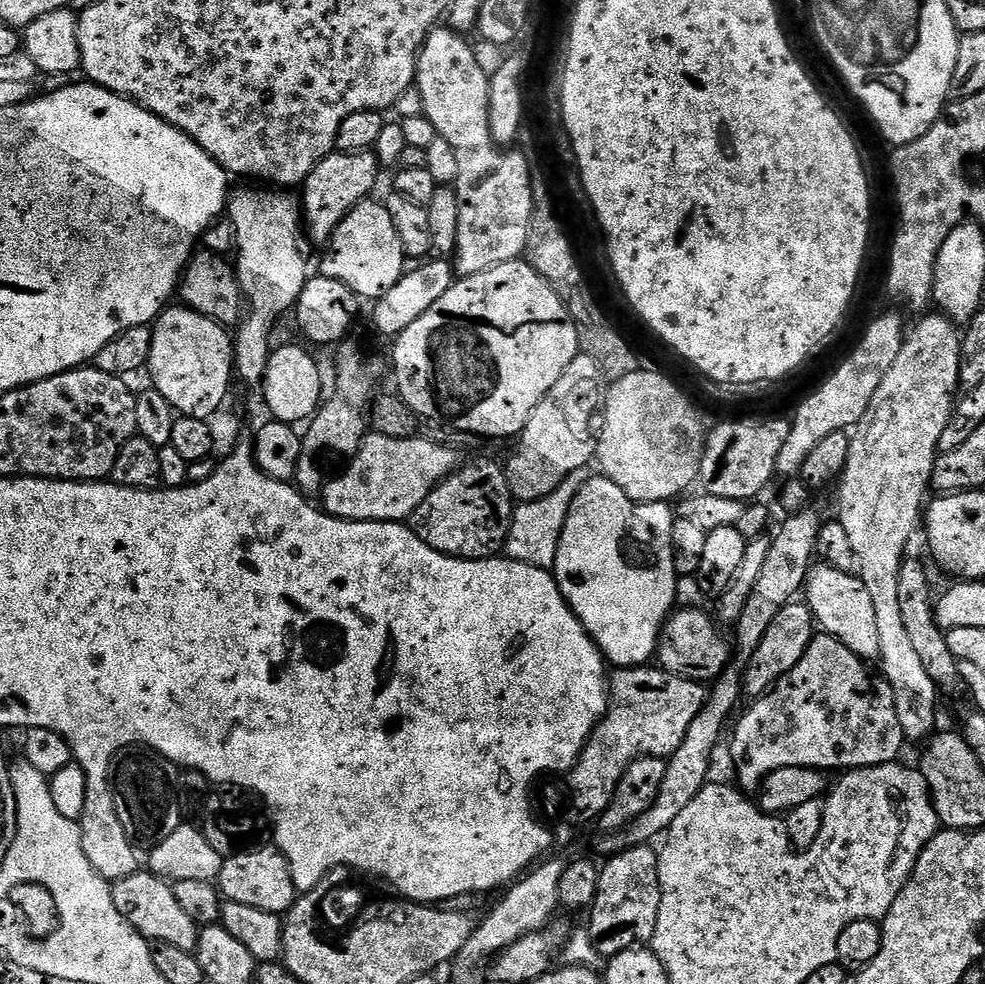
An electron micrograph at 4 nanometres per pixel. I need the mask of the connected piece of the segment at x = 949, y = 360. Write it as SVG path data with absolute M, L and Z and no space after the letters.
M925 315L920 318L925 320L918 321L913 328L911 325L910 331L905 335L902 350L898 350L898 358L894 358L894 366L886 370L886 378L882 378L882 386L874 390L874 398L870 398L870 406L866 414L856 423L851 433L850 454L846 458L844 472L838 481L838 489L840 488L838 519L842 522L842 526L846 526L850 546L854 546L858 575L874 604L874 622L878 622L880 647L879 671L887 680L890 690L894 690L894 710L898 714L898 726L902 726L905 741L908 742L927 741L937 731L938 689L934 678L926 674L926 666L922 666L922 658L918 658L918 653L910 643L910 637L906 635L906 626L902 626L902 610L898 607L898 574L906 556L904 547L907 546L912 531L921 523L922 509L926 504L924 495L929 495L932 467L936 464L940 452L938 438L942 438L942 430L946 430L946 422L950 422L954 401L960 388L961 333L957 325L953 324L947 316L935 315Z

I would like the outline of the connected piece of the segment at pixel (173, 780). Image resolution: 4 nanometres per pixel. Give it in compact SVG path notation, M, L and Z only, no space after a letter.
M129 744L116 752L108 766L106 788L112 791L111 811L137 849L154 849L180 828L180 796L176 793L179 780L181 783L181 769L156 748L146 744Z

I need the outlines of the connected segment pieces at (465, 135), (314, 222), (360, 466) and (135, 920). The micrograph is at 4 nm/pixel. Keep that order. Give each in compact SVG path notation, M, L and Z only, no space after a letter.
M437 26L425 38L416 60L415 91L420 91L422 115L434 122L436 135L446 138L454 146L458 158L458 178L454 185L458 198L458 236L454 253L454 272L457 277L473 276L482 270L490 270L502 262L519 260L528 246L528 227L532 221L531 174L527 158L519 150L505 150L491 136L488 121L488 75L474 58L474 47L467 44L461 33Z
M333 150L322 162L314 166L314 170L307 176L302 185L302 224L306 229L306 236L320 246L327 245L332 239L334 230L358 206L362 200L373 195L376 179L382 173L382 166L376 161L375 151L366 152L337 152Z
M377 432L365 435L364 441L360 443L360 449L351 457L352 465L341 476L336 476L333 480L331 477L323 485L323 511L329 516L338 517L339 520L407 521L412 512L418 510L418 506L422 506L422 502L432 493L433 488L456 471L458 467L456 452L455 447L431 438L399 440L398 438L386 438Z
M138 870L112 884L112 901L118 914L122 914L128 925L135 932L139 932L145 940L170 942L170 946L178 946L178 950L195 952L200 928L192 921L190 914L182 910L178 898L174 898L172 884L169 881L161 880L153 872Z

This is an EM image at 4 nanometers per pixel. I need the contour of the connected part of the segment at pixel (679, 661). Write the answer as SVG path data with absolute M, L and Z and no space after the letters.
M681 607L669 615L658 645L658 664L664 671L697 682L711 682L722 674L730 659L730 640L719 632L717 621L705 612L699 608Z

